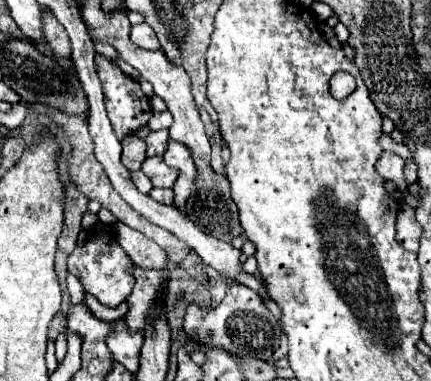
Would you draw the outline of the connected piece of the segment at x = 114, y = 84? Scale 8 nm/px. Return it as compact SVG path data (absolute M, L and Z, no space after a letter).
M96 54L96 70L98 70L100 82L102 82L102 88L104 88L104 104L106 104L108 116L112 120L112 128L116 132L116 138L124 140L124 136L134 134L136 130L140 130L142 126L148 124L148 120L152 116L150 100L140 90L140 84L136 80L132 80L130 76L126 76L112 60L104 58L102 54Z

